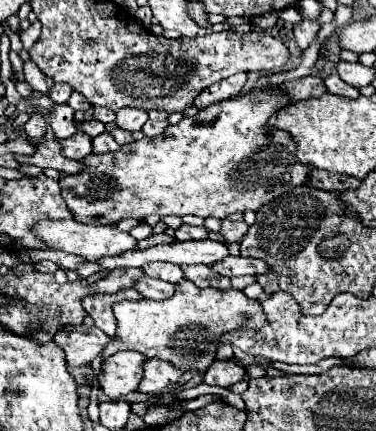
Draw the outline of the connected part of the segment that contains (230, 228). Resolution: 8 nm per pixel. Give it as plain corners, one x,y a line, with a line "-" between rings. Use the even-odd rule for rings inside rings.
223,219
221,221
221,235
225,237
227,243
235,243
235,241
241,241
247,233
247,223
245,221
229,221
229,219

